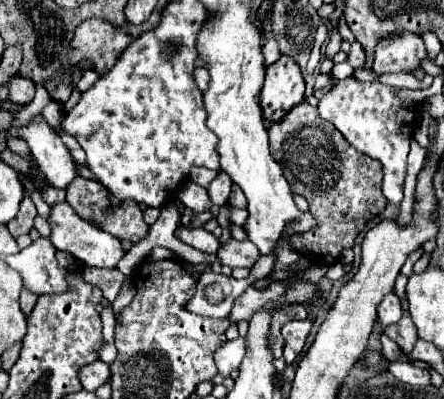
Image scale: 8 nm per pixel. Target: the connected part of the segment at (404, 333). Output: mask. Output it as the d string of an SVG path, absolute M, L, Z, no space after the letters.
M404 315L404 317L400 319L400 323L390 325L384 333L386 333L392 341L396 341L406 355L412 353L416 341L418 341L418 333L416 333L416 327L414 327L410 315Z

